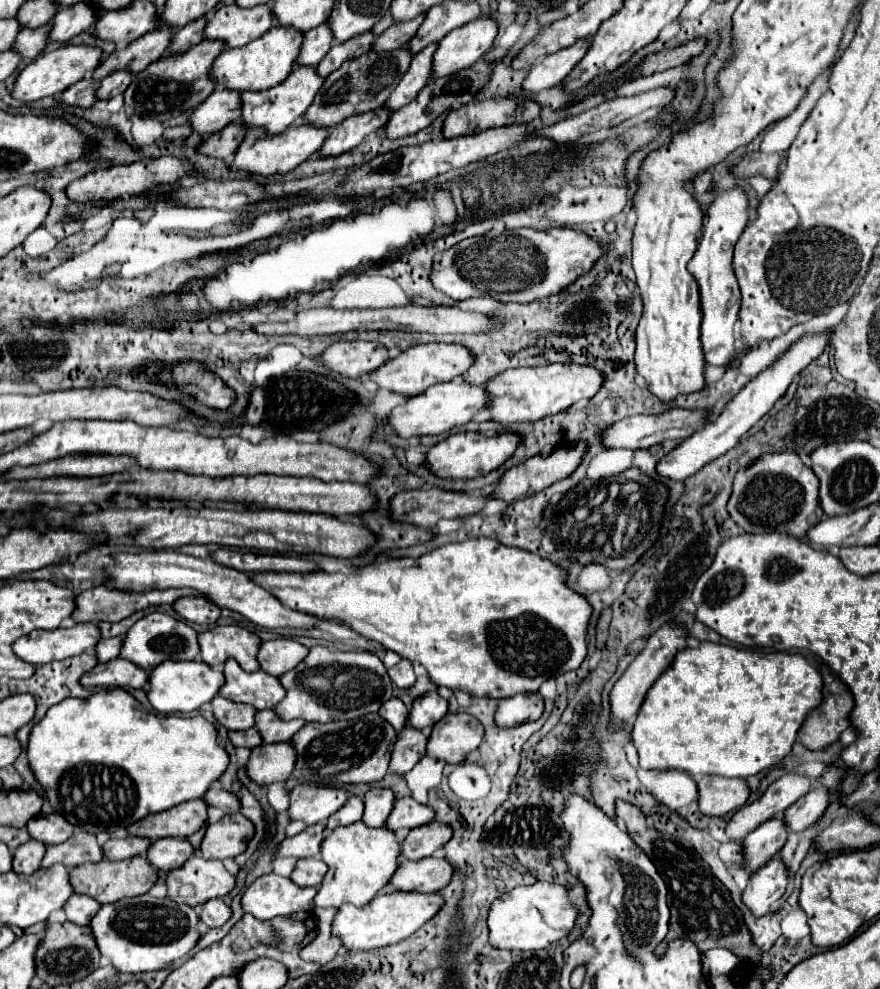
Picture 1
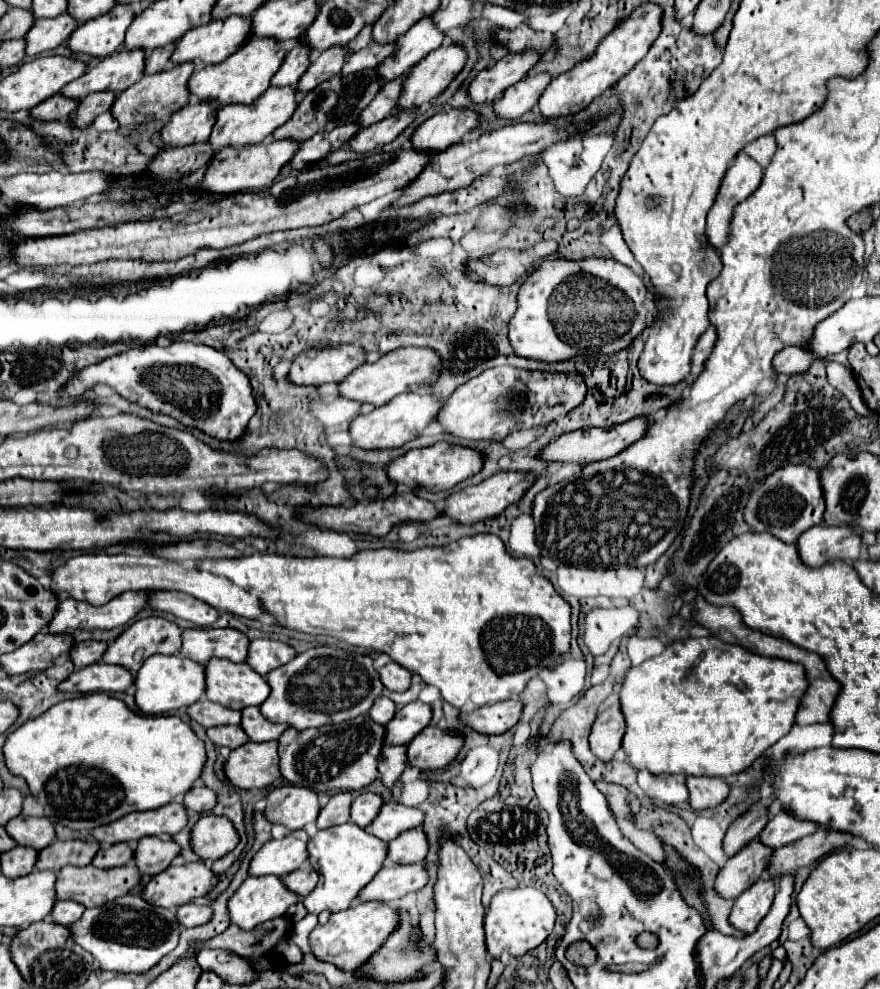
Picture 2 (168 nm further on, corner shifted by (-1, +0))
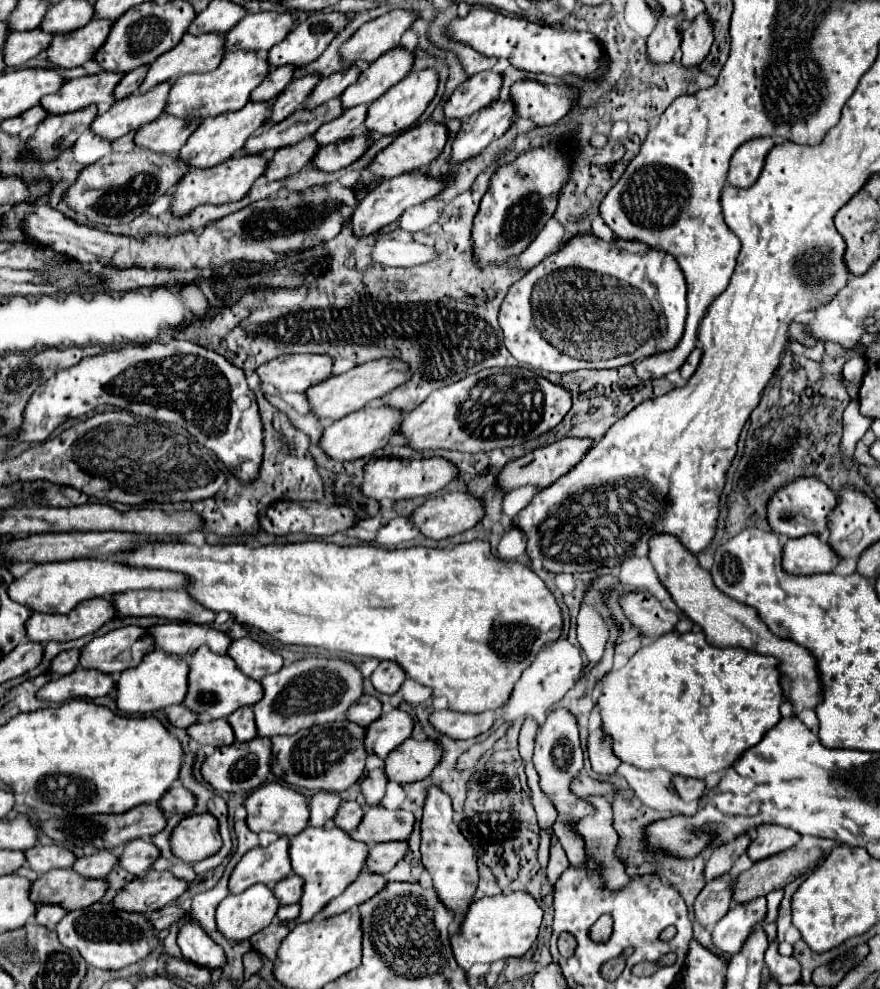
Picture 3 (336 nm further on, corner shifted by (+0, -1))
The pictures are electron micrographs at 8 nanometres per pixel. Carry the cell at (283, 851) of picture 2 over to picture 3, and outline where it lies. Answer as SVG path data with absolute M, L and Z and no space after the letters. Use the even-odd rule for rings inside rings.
M279 838L269 846L257 846L249 850L235 866L229 878L231 894L239 894L251 884L267 884L273 888L277 882L291 874L289 860L289 838Z

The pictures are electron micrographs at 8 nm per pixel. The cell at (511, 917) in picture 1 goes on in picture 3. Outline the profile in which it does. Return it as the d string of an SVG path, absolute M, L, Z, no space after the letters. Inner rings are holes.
M527 892L497 894L497 896L475 900L469 906L461 930L451 938L455 960L459 968L467 972L477 962L491 964L505 958L521 958L535 944L541 922L543 922L543 908Z

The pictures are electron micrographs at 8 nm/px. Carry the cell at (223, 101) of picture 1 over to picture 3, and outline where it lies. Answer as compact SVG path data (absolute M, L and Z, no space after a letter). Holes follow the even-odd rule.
M163 112L155 122L149 122L137 130L135 144L145 146L157 154L175 154L185 146L197 124L201 124L201 120L189 120L181 126L181 120L177 116Z

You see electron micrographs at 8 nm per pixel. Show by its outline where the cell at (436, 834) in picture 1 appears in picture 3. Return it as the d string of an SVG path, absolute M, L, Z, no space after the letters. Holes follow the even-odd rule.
M389 842L389 844L375 844L367 858L367 868L375 874L387 874L399 860L405 858L409 852L407 842Z

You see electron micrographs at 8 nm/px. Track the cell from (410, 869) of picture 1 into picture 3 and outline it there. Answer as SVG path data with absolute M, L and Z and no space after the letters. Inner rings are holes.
M363 870L359 874L359 880L355 880L355 884L351 884L351 888L347 888L347 892L343 892L343 896L339 896L339 900L333 900L331 904L327 904L327 910L323 910L323 912L327 916L347 912L347 910L351 910L351 906L359 906L359 904L371 900L375 894L385 890L387 884L389 884L389 880L385 876Z

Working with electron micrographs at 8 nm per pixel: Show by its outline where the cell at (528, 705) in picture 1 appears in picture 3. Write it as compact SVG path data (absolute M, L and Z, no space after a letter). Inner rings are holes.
M441 710L431 714L431 724L441 734L447 734L455 740L467 740L485 734L495 724L495 712L487 710L483 714L463 714L453 710Z

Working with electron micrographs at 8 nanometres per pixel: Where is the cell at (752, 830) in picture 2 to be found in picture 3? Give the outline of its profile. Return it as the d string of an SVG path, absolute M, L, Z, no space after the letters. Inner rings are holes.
M741 834L729 844L721 844L719 848L715 848L705 864L705 880L709 882L713 878L727 874L733 868L733 862L747 850L749 844L751 844L751 838L747 834Z

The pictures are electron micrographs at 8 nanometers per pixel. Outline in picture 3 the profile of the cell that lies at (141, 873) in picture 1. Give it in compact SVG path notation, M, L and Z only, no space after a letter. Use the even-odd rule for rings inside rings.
M73 868L69 870L51 870L41 874L31 888L31 898L37 904L59 904L67 912L87 908L99 902L109 884L105 880L91 880L77 874Z

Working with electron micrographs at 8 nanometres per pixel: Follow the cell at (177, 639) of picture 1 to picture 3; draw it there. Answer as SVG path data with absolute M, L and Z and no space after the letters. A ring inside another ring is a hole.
M121 626L105 636L95 636L81 650L81 666L117 676L139 666L141 660L153 650L155 638L149 630L141 626Z

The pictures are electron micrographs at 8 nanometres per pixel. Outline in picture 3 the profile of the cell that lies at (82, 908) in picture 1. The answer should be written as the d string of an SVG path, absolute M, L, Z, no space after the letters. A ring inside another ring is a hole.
M43 904L37 908L37 914L35 914L35 920L47 928L55 928L55 924L67 914L65 908L59 908L59 906L53 906L53 904Z

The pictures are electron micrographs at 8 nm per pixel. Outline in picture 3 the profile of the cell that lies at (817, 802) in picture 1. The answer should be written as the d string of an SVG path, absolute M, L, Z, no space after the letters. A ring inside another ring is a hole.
M761 824L757 828L757 838L747 848L747 854L753 862L757 862L795 846L799 840L801 840L801 834L791 832L789 828L775 826L775 824Z

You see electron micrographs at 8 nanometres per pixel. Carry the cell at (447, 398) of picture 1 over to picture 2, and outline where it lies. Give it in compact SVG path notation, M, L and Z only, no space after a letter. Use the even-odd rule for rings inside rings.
M402 393L390 403L376 407L366 415L358 415L350 423L350 437L352 445L360 449L394 449L404 445L406 441L416 439L422 429L436 419L436 411L440 411L440 401L432 395L418 395L418 393Z

